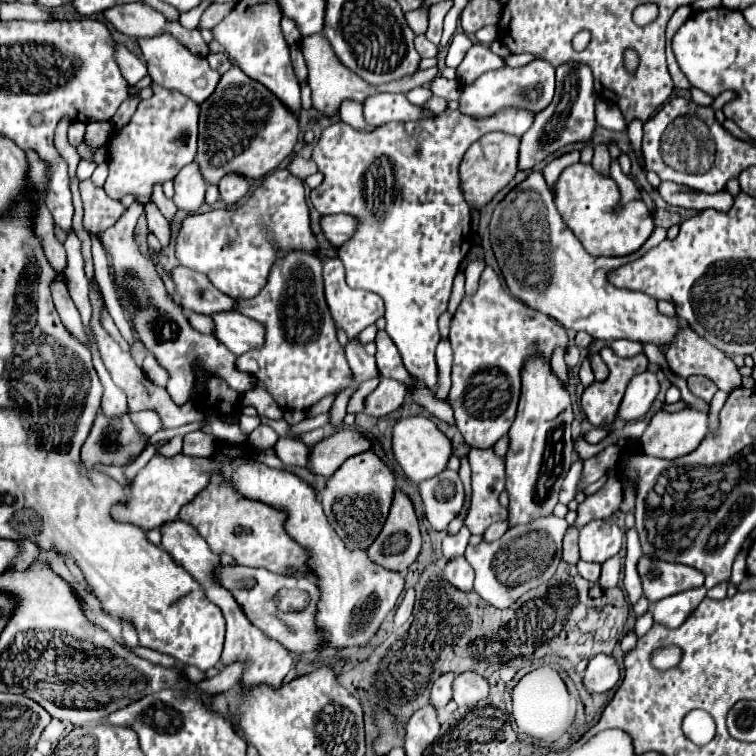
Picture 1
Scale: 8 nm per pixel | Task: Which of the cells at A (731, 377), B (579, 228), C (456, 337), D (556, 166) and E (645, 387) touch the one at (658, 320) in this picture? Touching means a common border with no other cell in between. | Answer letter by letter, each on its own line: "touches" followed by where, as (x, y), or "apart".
A: touches (677, 336)
B: touches (582, 243)
C: touches (531, 307)
D: touches (546, 182)
E: apart

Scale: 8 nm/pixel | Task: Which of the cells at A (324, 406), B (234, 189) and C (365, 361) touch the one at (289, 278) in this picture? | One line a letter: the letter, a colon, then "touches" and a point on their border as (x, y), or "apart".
A: touches (321, 398)
B: apart
C: touches (348, 365)

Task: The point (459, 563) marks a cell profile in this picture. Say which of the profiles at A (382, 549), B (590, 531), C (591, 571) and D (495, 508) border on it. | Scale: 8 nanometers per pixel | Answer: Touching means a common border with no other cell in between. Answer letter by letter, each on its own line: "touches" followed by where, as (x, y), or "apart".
A: apart
B: apart
C: apart
D: apart

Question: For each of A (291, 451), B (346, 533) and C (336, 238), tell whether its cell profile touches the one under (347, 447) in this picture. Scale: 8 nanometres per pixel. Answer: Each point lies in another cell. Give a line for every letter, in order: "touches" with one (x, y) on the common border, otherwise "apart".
A: touches (307, 456)
B: touches (344, 460)
C: apart

